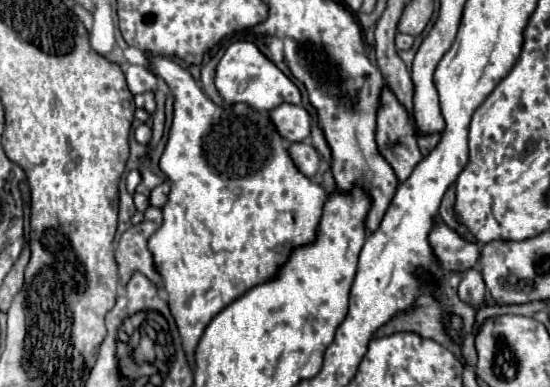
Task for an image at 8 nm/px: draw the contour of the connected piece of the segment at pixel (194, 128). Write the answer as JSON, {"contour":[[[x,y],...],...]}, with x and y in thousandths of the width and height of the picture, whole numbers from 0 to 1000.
{"contour":[[[284,142],[273,183],[295,199],[316,245],[316,313],[287,421],[309,468],[309,504],[295,535],[298,576],[273,612],[273,654],[280,654],[280,685],[295,705],[305,788],[349,943],[353,902],[382,824],[455,742],[498,716],[531,638],[571,623],[593,494],[535,426],[487,287],[465,287],[447,266],[425,266],[418,276],[393,271],[356,220],[353,199],[313,152]]]}

